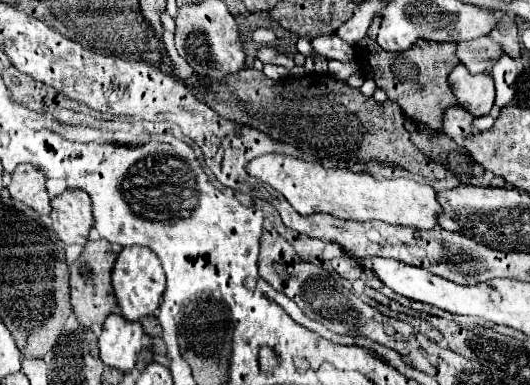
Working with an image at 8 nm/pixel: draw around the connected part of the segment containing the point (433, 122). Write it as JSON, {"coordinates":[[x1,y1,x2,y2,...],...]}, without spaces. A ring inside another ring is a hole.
{"coordinates":[[375,17,367,37,357,47,357,63,367,79,373,79,377,87,381,87,387,97,405,111,415,121,421,121,433,131,443,131,443,117,445,109,457,105,451,87,447,85,449,71,459,65,455,55,455,43,435,43,435,41,419,41,405,53,387,53,377,45,377,25,379,19]]}

